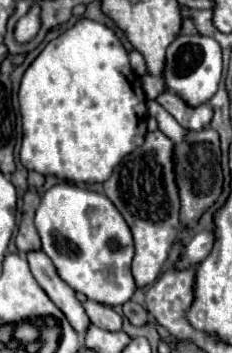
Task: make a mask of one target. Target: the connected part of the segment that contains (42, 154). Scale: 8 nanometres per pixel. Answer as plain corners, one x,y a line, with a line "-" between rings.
79,19
73,27
49,41
39,57
27,67
21,89
21,121
23,143
21,163
29,171
53,175
71,183
103,183
113,173
113,167
135,147
139,147
147,133
147,97
141,89
139,77
129,67
129,57
121,47
117,35
91,19

